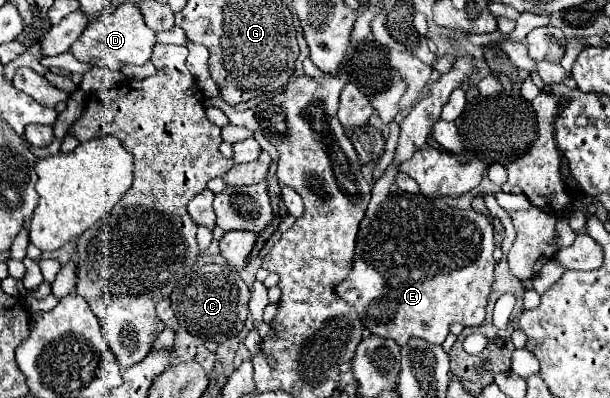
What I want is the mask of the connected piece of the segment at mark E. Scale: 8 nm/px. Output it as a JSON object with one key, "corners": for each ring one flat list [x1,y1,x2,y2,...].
{"corners":[[463,56,455,62,455,66,443,74,437,82,431,84,431,92,415,104,415,108,409,110,405,120,401,122,401,132,395,148,395,158,387,172,375,180,371,190,371,202,365,212,365,218,359,224,357,242,355,242,355,256,351,272,345,280,341,280,335,286,337,296,341,296,347,304,351,304,359,320,370,334,383,336,395,340,399,346,405,346,409,338,423,338,429,344,443,344,443,340,449,334,449,326,453,322,459,322,463,326,481,326,485,320,485,306,491,294,493,286,493,270,495,270,495,258,493,258,493,224,491,220,475,212,473,208,461,210,457,206,449,206,443,200,427,200,421,202,421,196,405,194,397,188,395,176,399,172,399,164,409,160,415,150,419,150,429,136,431,126,439,120,441,108,447,104,449,94,465,84,465,80,471,78,471,58]]}

